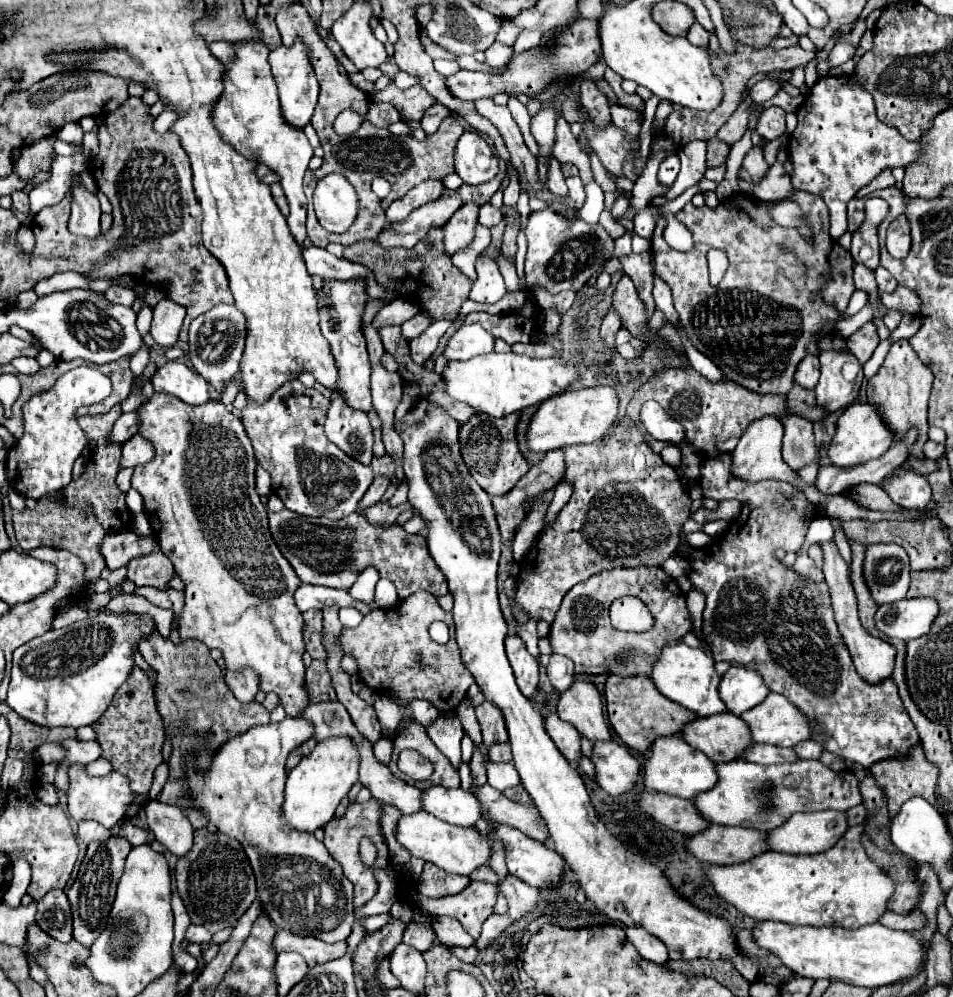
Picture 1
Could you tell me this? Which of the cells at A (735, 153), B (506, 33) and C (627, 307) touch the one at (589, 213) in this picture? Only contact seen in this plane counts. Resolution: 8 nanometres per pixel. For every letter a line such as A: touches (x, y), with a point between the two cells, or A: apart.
A: apart
B: apart
C: apart

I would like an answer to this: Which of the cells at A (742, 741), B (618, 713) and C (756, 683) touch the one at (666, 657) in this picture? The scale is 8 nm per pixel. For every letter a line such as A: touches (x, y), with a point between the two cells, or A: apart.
A: touches (712, 714)
B: touches (671, 700)
C: touches (720, 694)

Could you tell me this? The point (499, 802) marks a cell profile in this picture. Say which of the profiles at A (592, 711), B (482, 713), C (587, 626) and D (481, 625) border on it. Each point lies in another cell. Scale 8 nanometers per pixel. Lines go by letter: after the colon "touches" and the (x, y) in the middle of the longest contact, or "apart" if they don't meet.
A: apart
B: apart
C: apart
D: touches (542, 819)

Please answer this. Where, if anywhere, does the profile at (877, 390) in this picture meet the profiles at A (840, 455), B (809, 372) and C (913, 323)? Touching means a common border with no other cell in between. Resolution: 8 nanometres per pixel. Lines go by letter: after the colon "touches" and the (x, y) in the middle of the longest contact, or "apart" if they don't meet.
A: touches (883, 419)
B: apart
C: touches (899, 338)

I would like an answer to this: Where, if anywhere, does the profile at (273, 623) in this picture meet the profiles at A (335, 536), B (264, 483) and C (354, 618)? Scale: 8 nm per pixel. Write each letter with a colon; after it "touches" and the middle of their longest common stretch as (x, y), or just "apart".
A: touches (281, 551)
B: touches (255, 481)
C: apart

